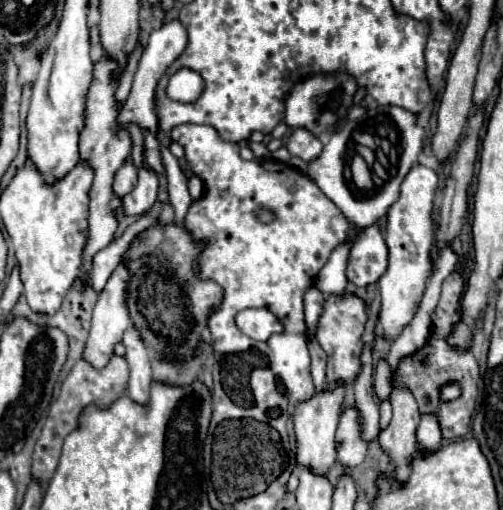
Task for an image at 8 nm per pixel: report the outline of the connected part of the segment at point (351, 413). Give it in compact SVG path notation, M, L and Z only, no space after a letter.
M356 405L346 407L346 411L340 417L336 441L338 441L338 461L350 471L354 465L362 463L368 451L368 441L362 439L362 429L360 425L360 411Z

